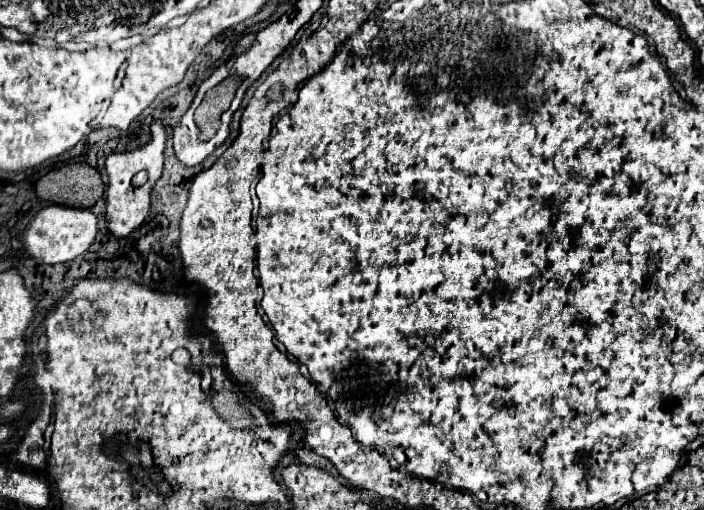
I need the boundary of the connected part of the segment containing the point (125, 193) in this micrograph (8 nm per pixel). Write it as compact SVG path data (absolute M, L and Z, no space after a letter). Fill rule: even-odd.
M153 121L151 123L151 141L145 147L139 147L135 151L127 151L127 153L111 153L105 159L105 169L109 175L109 187L107 187L107 229L117 235L117 237L127 237L133 229L137 229L149 215L151 209L151 189L155 185L155 181L161 177L163 171L163 151L165 151L165 141L167 141L167 133L161 121ZM147 169L149 171L149 181L141 187L133 187L131 185L131 177L141 171Z

